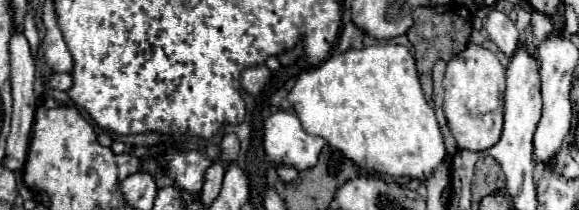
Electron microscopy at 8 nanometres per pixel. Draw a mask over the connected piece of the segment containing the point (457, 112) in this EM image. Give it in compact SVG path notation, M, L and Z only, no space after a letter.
M467 44L467 48L447 62L443 80L445 98L443 110L451 134L459 150L483 152L499 142L503 126L503 98L505 98L505 68L499 58L483 46Z

